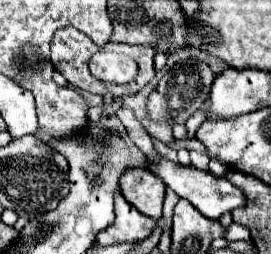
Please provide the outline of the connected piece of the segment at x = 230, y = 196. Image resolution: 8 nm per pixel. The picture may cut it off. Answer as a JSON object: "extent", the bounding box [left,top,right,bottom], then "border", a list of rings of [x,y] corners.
{"extent":[147,157,247,221],"border":[[[161,157],[157,163],[147,161],[147,169],[149,169],[151,173],[155,173],[157,177],[161,177],[167,187],[171,187],[179,197],[187,199],[187,201],[189,201],[201,215],[205,215],[207,219],[219,221],[219,217],[221,217],[223,213],[233,211],[233,209],[237,209],[237,207],[243,207],[243,205],[247,203],[245,195],[243,195],[237,187],[233,187],[233,183],[223,181],[223,177],[215,177],[215,175],[211,175],[209,171],[199,171],[199,169],[195,169],[193,165],[179,165],[179,163],[173,163],[173,161]]]}

